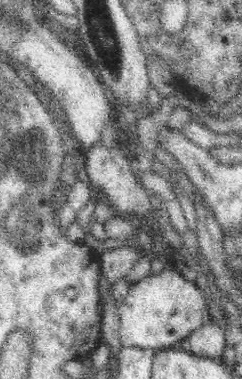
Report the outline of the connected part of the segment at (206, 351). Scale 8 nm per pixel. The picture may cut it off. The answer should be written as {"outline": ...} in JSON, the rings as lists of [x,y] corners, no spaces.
{"outline":[[[216,321],[200,326],[192,335],[180,343],[179,348],[204,358],[222,359],[226,347],[223,327]]]}

